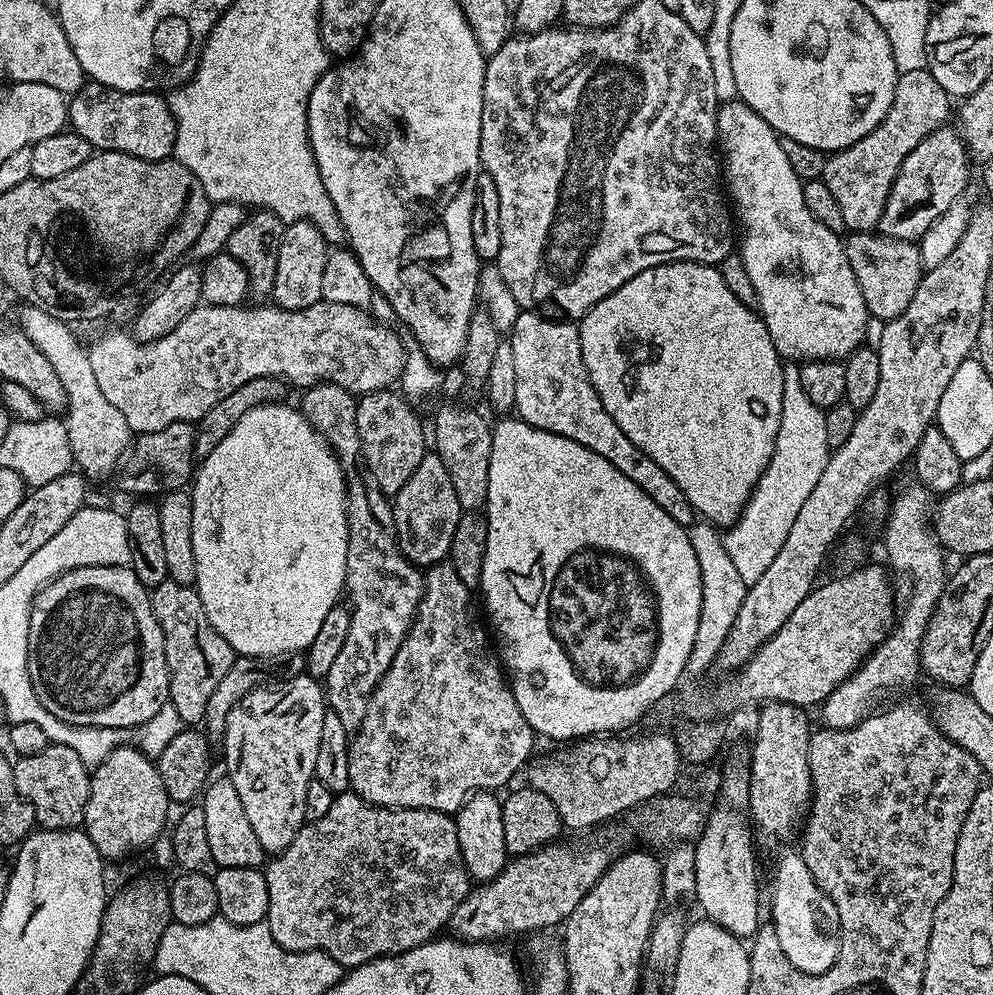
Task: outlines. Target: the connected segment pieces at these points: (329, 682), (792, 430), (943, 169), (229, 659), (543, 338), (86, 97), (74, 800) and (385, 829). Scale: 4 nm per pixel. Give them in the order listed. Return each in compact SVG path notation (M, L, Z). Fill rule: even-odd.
M323 382L303 389L301 396L304 397L298 401L300 411L310 422L310 426L314 426L316 433L331 446L336 461L344 471L344 481L348 484L348 549L344 586L352 617L350 634L346 636L346 642L338 654L338 659L334 662L334 666L330 666L330 674L326 678L326 704L330 711L338 714L342 726L346 726L348 733L352 734L362 726L374 690L380 684L386 670L390 670L394 656L398 654L402 642L408 637L408 631L412 628L412 621L416 619L420 599L424 597L424 572L404 556L404 550L396 541L396 533L390 523L389 509L385 505L383 508L376 501L375 491L368 492L369 485L362 471L362 442L358 434L357 397L342 386Z
M784 364L784 381L782 382L782 422L778 426L778 438L774 442L774 454L764 473L758 478L756 489L750 494L746 506L740 511L740 517L723 533L726 554L734 561L742 582L746 585L758 582L762 574L774 562L782 542L786 542L802 502L810 498L826 462L830 449L826 442L825 409L810 402L806 390L802 390L800 364Z
M945 126L922 138L922 142L906 154L906 162L902 162L900 173L896 175L890 198L886 198L886 206L882 210L879 235L895 240L919 241L926 230L946 214L946 206L950 206L950 202L969 187L968 164L970 153L967 143L955 127Z
M163 580L157 588L151 589L154 618L162 626L164 645L166 646L166 662L168 663L168 698L178 710L181 725L203 725L206 706L210 706L210 698L218 682L230 670L234 659L232 647L210 626L210 618L206 618L206 610L202 606L202 598L191 584L179 584L173 580Z
M521 310L510 333L510 341L514 350L515 393L517 395L515 411L519 419L530 426L553 432L559 436L570 438L606 458L610 466L622 470L630 482L642 486L674 522L682 525L697 523L698 513L690 506L686 494L678 490L674 478L654 462L622 430L618 430L618 422L606 414L590 378L586 374L586 366L582 362L582 346L580 330L575 323L541 316L538 312Z
M95 82L85 83L68 100L68 124L71 131L101 152L167 160L176 151L176 119L167 99L158 92L123 92Z
M49 742L46 750L19 757L12 769L14 786L18 786L18 794L22 794L22 798L34 806L36 823L41 829L80 828L83 825L90 794L90 770L82 758L70 750L70 746Z
M351 790L333 795L330 810L326 810L322 818L307 821L294 838L294 842L290 842L286 850L275 853L267 861L263 873L266 878L266 890L270 890L270 906L266 922L270 926L274 942L283 944L289 952L325 952L345 970L357 968L383 956L396 956L400 952L416 948L419 944L433 939L439 933L436 931L447 925L454 910L458 910L458 906L468 897L470 891L470 877L462 862L462 850L458 846L456 822L449 813L421 808L380 808L377 804L366 802Z

